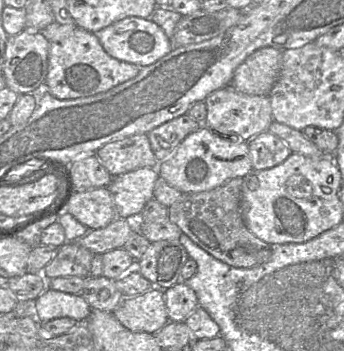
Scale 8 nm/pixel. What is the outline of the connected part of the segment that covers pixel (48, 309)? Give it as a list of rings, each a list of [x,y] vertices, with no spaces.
[[[46,289],[35,300],[35,318],[41,324],[63,317],[84,323],[91,312],[90,305],[78,294]]]

